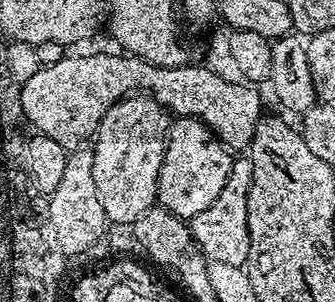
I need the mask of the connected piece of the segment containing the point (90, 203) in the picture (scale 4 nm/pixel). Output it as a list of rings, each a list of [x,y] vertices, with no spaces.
[[[76,147],[67,157],[61,182],[57,182],[57,190],[53,190],[53,194],[46,201],[47,224],[51,227],[51,236],[63,256],[82,257],[89,246],[103,237],[109,228],[108,218],[103,210],[103,197],[97,194],[97,186],[93,182],[92,164],[91,148]]]

